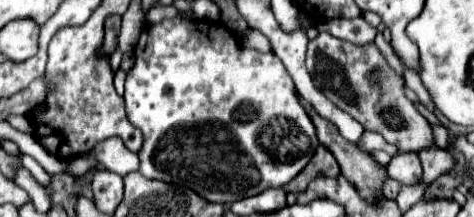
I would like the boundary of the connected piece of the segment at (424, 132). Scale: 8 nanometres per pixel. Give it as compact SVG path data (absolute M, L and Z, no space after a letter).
M319 32L307 44L307 70L315 82L315 88L321 90L335 106L339 106L343 112L355 118L365 130L379 132L389 144L395 144L399 150L421 152L423 148L431 148L435 144L431 124L419 114L415 104L405 96L403 78L389 66L389 62L381 54L381 50L375 46L375 42L359 46L359 44L339 40L327 32Z

